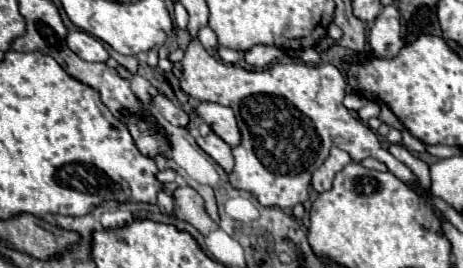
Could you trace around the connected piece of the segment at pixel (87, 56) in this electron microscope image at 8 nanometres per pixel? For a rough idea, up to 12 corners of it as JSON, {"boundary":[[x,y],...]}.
{"boundary":[[81,30],[69,32],[67,46],[87,62],[109,58],[103,44]]}

